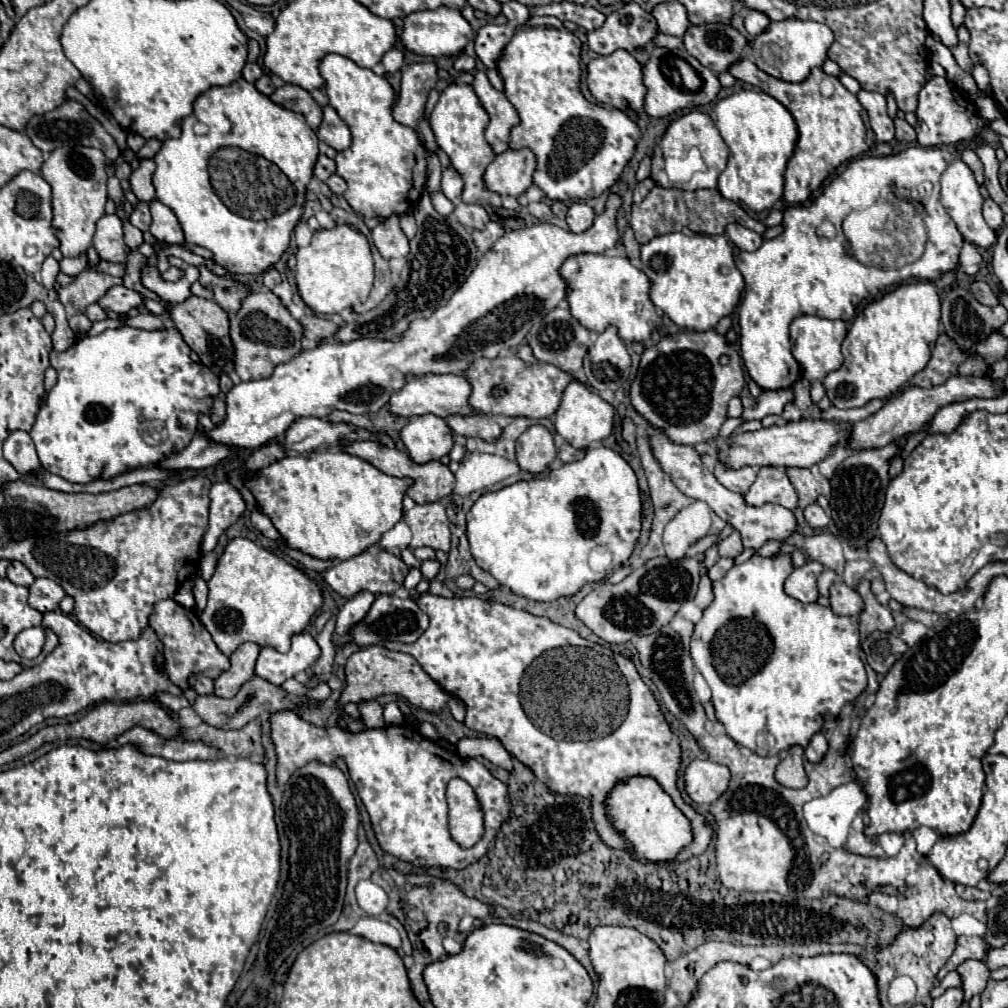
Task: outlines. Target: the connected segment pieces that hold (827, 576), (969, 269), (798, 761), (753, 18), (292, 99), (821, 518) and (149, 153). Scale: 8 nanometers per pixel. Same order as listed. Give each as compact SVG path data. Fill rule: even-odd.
M825 570L821 576L819 576L819 580L817 580L817 586L819 586L819 594L821 596L829 596L829 588L831 588L831 584L837 580L837 574L833 572L833 570Z
M965 242L963 250L961 250L961 256L959 256L959 270L963 274L967 274L967 276L975 276L981 268L983 268L983 256L981 256L981 252L977 250L975 244Z
M793 746L783 754L783 760L779 762L777 770L775 770L775 778L779 784L787 786L787 788L805 788L807 784L807 774L803 770L803 748L801 746Z
M747 10L747 14L745 14L745 28L747 28L747 32L751 36L757 36L757 34L765 32L765 28L769 24L771 24L771 20L769 20L767 14L763 14L759 10Z
M283 84L269 96L275 104L285 104L285 108L293 112L301 112L313 130L319 128L321 124L321 106L311 98L311 94L299 86L293 84Z
M809 504L809 508L805 508L805 520L811 528L825 528L829 524L829 516L819 504Z
M151 138L145 142L145 146L137 152L137 158L153 158L157 154L157 150L161 148L161 140L157 138Z

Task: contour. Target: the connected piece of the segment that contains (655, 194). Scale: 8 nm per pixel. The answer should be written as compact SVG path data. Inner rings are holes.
M655 186L641 204L635 204L631 210L631 228L635 232L635 240L639 244L647 244L655 236L663 236L669 232L677 232L683 226L691 228L699 234L723 234L729 222L739 222L741 226L755 230L759 234L765 232L765 224L753 220L739 204L725 200L719 190L679 190L679 188L663 188Z

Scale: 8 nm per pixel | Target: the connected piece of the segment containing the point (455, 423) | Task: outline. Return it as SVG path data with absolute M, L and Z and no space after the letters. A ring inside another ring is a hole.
M473 410L465 416L449 416L447 424L455 434L461 434L465 438L479 436L483 440L497 440L501 434L501 426L493 422L491 416L485 416Z

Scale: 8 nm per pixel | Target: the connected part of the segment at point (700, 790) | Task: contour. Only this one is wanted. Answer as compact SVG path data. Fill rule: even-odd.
M697 758L685 770L685 792L695 804L711 804L725 792L729 778L727 766Z

